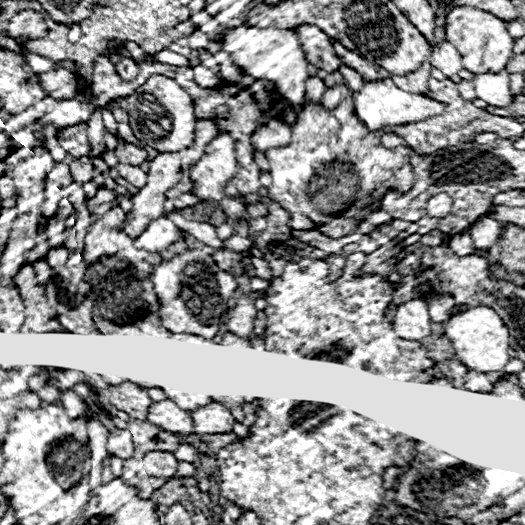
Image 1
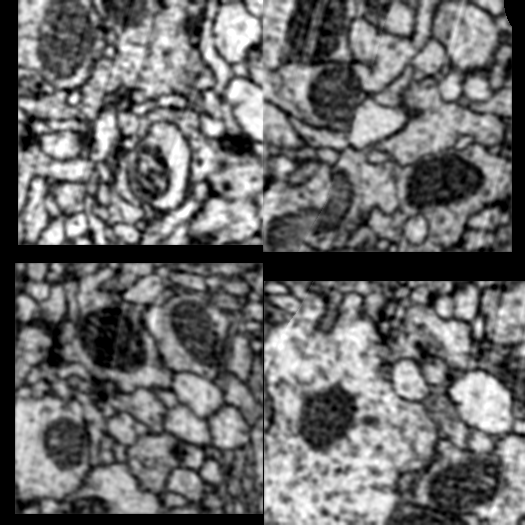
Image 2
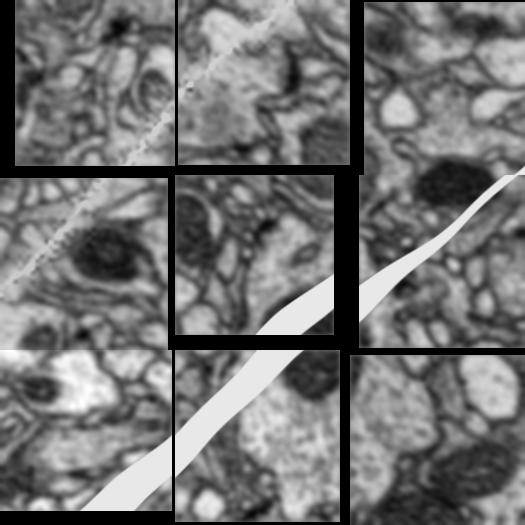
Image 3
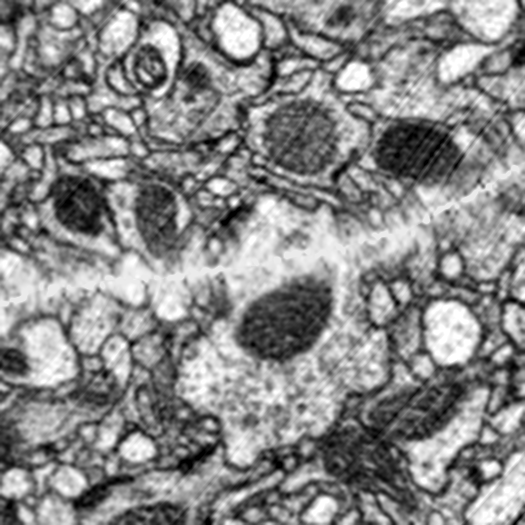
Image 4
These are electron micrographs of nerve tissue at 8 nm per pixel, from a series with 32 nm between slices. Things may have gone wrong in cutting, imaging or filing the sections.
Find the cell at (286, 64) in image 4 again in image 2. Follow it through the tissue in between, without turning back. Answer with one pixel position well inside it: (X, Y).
(281, 166)

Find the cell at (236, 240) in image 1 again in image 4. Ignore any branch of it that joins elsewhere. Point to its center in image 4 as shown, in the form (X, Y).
(223, 188)

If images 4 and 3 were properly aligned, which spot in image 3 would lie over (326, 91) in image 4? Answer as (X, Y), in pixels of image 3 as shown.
(373, 123)

